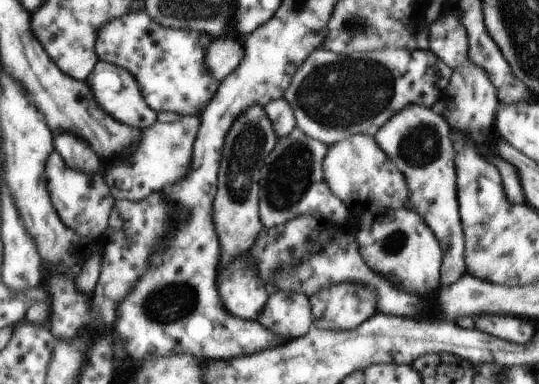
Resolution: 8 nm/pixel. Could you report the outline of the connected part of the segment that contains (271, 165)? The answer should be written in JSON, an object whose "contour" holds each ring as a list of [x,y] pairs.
{"contour":[[[300,127],[276,141],[261,167],[259,187],[259,217],[265,227],[276,227],[298,215],[326,217],[327,221],[342,224],[347,221],[350,211],[336,197],[324,181],[324,158],[328,145],[308,137]]]}

